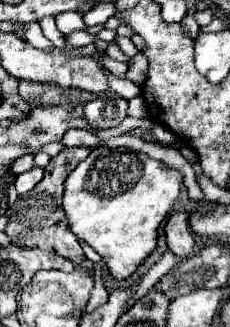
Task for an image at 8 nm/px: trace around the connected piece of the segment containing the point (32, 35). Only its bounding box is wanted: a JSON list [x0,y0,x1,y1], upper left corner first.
[22,23,54,51]

